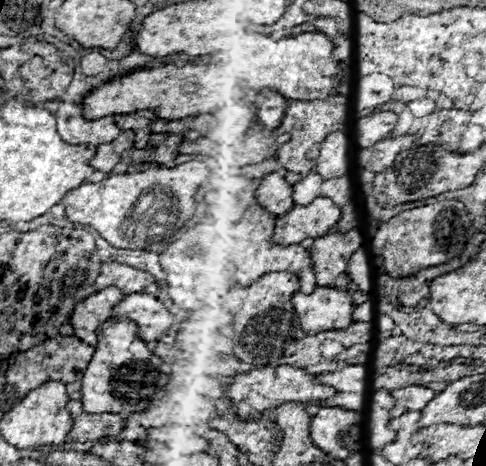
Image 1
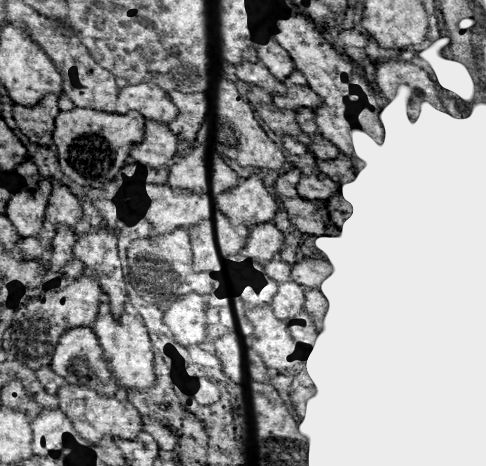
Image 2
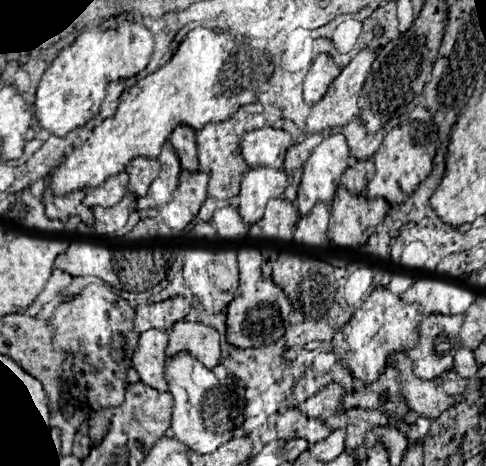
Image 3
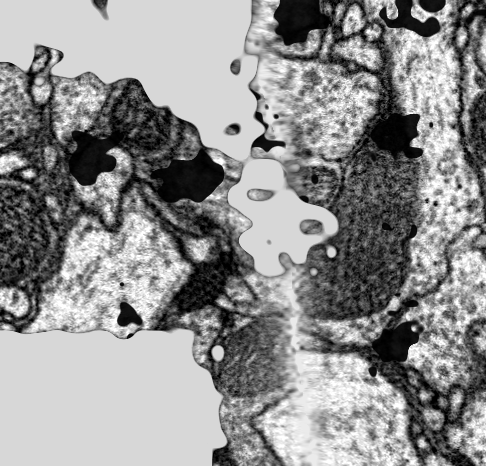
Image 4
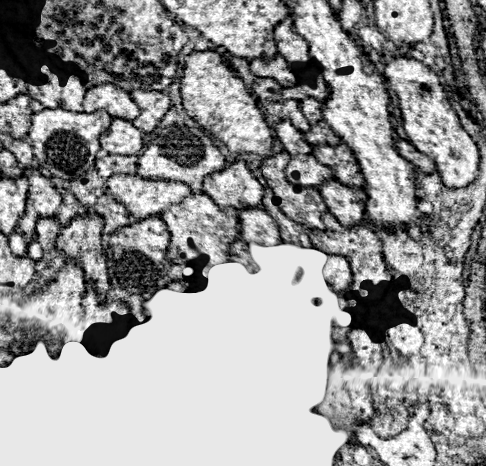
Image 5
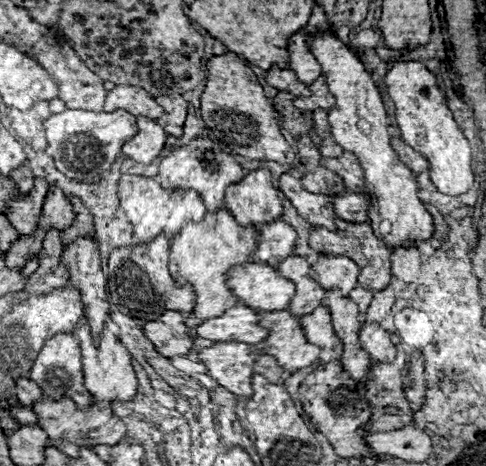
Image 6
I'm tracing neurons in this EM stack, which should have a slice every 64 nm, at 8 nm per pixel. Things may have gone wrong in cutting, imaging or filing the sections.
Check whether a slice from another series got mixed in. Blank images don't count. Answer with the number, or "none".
4

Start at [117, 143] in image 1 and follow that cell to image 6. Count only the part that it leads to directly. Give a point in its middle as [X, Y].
[285, 80]

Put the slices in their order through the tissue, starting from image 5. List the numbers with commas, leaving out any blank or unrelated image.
5, 2, 6, 1, 3

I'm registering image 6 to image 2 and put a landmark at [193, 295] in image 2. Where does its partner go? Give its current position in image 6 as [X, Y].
[169, 315]

